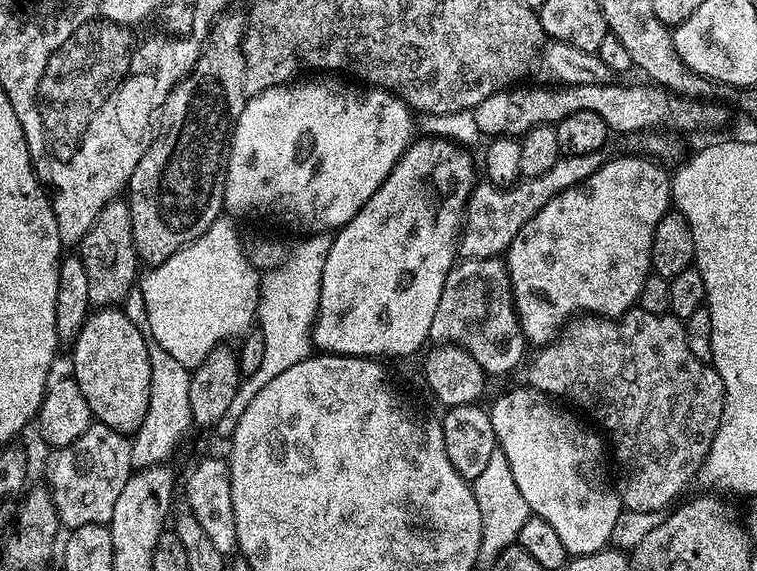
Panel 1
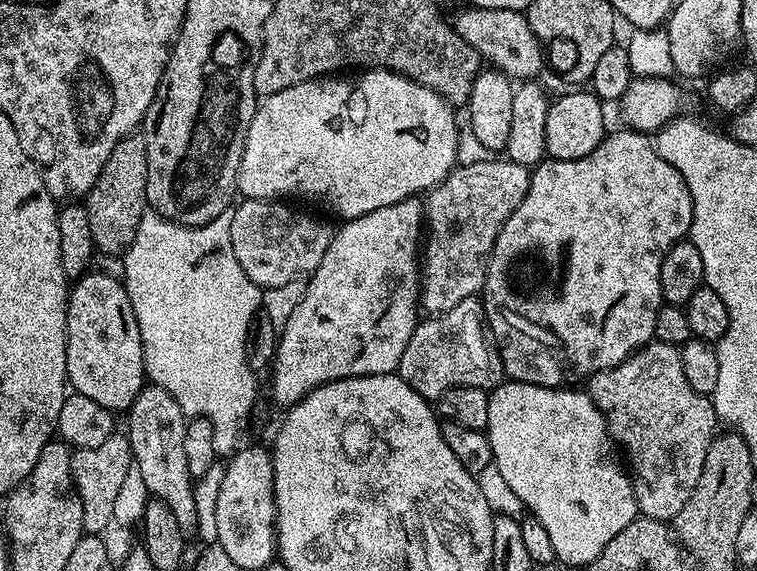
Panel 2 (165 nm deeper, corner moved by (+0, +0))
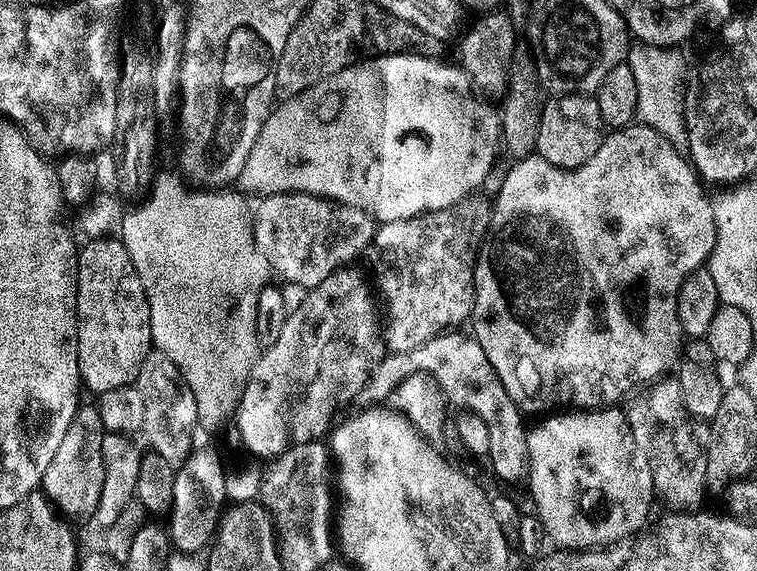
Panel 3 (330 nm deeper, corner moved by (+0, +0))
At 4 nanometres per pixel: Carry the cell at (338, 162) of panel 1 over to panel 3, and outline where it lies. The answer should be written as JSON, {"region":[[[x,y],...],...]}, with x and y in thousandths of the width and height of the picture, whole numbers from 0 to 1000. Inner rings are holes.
{"region":[[[523,91],[518,98],[493,98],[490,102],[482,102],[473,112],[464,112],[457,116],[457,123],[452,123],[446,130],[441,130],[436,138],[420,144],[412,154],[407,154],[403,161],[398,161],[395,168],[388,168],[374,177],[375,184],[361,187],[355,196],[351,214],[346,221],[346,228],[341,235],[341,242],[336,249],[336,256],[330,263],[330,270],[325,277],[325,284],[320,291],[317,299],[317,313],[314,317],[316,327],[320,326],[328,336],[339,336],[339,345],[347,347],[351,343],[359,343],[363,336],[407,336],[411,343],[425,343],[431,350],[443,350],[445,357],[453,357],[462,364],[476,364],[481,371],[485,371],[487,378],[495,382],[498,387],[517,387],[528,384],[542,384],[543,378],[551,378],[559,371],[581,370],[585,364],[596,364],[598,357],[606,357],[609,350],[622,345],[624,335],[638,319],[645,308],[645,299],[650,294],[650,285],[655,280],[655,252],[662,250],[661,243],[661,205],[657,191],[643,189],[641,177],[635,173],[627,154],[624,152],[624,140],[617,130],[613,128],[613,121],[608,117],[606,110],[597,109],[597,112],[585,112],[585,103],[575,98],[550,98],[546,91]]]}

